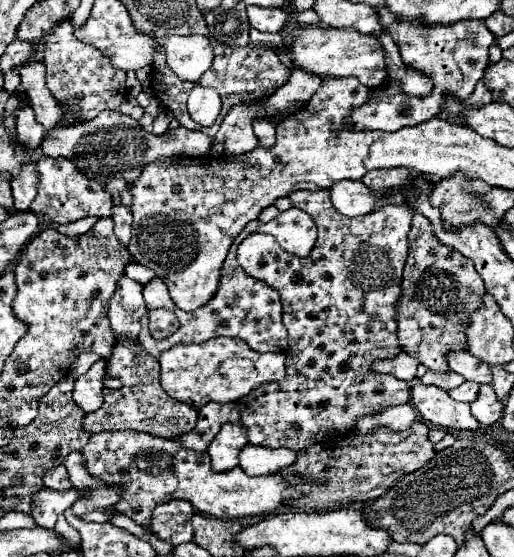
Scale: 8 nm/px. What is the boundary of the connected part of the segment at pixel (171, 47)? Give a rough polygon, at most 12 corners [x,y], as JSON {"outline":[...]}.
{"outline":[[204,35],[166,37],[160,43],[172,71],[196,83],[212,65]]}

